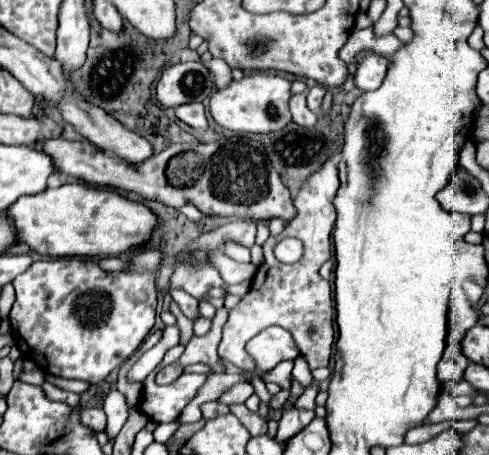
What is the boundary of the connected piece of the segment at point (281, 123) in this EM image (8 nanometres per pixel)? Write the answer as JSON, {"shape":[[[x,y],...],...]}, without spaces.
{"shape":[[[254,71],[242,81],[232,81],[226,89],[216,91],[210,99],[210,115],[214,121],[236,133],[272,133],[284,129],[292,117],[288,109],[290,81],[264,71]]]}

